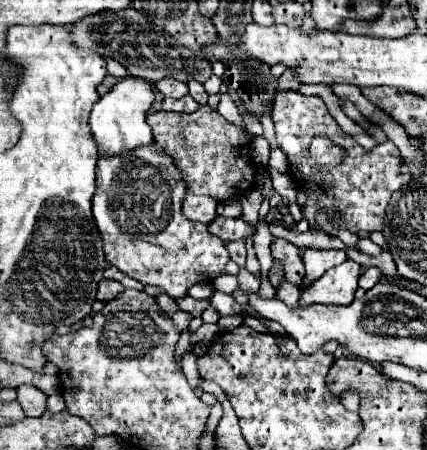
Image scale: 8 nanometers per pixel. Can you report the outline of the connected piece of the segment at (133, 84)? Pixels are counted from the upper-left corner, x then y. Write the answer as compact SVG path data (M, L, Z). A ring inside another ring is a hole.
M136 77L120 79L104 97L100 97L100 101L90 111L88 127L102 157L116 157L152 143L152 129L146 123L146 113L152 101L154 101L154 87L148 81Z

